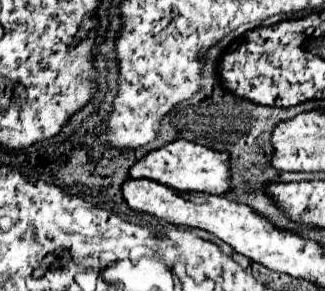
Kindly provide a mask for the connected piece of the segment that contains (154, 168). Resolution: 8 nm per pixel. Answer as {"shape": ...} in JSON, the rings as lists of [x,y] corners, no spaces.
{"shape":[[[174,140],[162,146],[160,150],[146,154],[140,162],[136,162],[130,168],[130,178],[148,178],[182,192],[208,192],[208,194],[222,196],[232,190],[228,152],[210,150],[206,146],[188,142],[188,140]]]}

